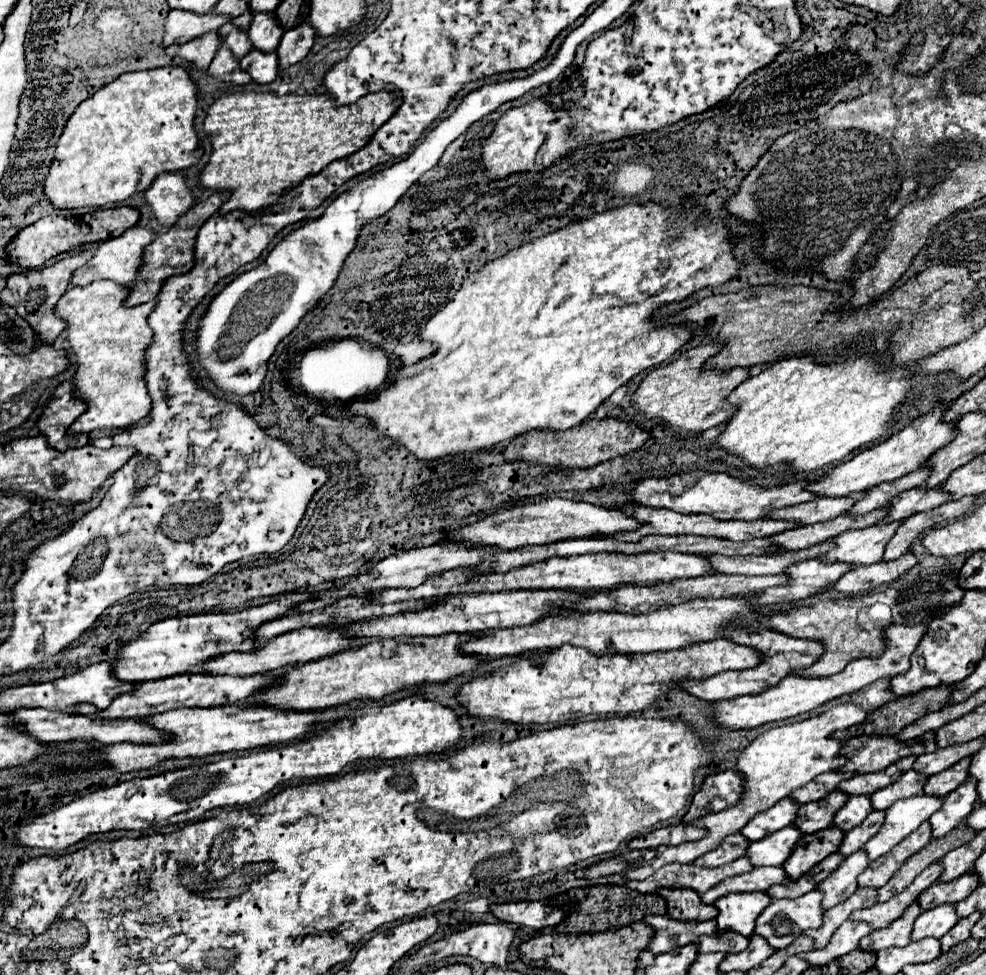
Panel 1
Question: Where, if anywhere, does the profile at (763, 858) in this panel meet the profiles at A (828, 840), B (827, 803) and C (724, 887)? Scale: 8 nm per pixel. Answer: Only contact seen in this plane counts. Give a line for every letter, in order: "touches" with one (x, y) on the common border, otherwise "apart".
A: touches (790, 854)
B: touches (798, 829)
C: touches (768, 865)

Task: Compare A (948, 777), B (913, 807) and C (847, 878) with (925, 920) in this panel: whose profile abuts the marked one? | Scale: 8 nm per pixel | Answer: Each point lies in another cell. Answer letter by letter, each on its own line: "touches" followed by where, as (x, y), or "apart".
A: apart
B: apart
C: apart

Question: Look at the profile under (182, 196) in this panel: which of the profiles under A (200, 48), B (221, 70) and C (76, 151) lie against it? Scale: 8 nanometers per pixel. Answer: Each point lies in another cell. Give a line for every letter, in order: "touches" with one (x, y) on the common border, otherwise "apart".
A: apart
B: apart
C: touches (163, 173)

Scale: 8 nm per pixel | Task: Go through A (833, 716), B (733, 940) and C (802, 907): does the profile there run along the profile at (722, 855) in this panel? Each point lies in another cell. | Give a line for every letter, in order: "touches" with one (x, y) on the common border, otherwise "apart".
A: touches (716, 846)
B: apart
C: apart

